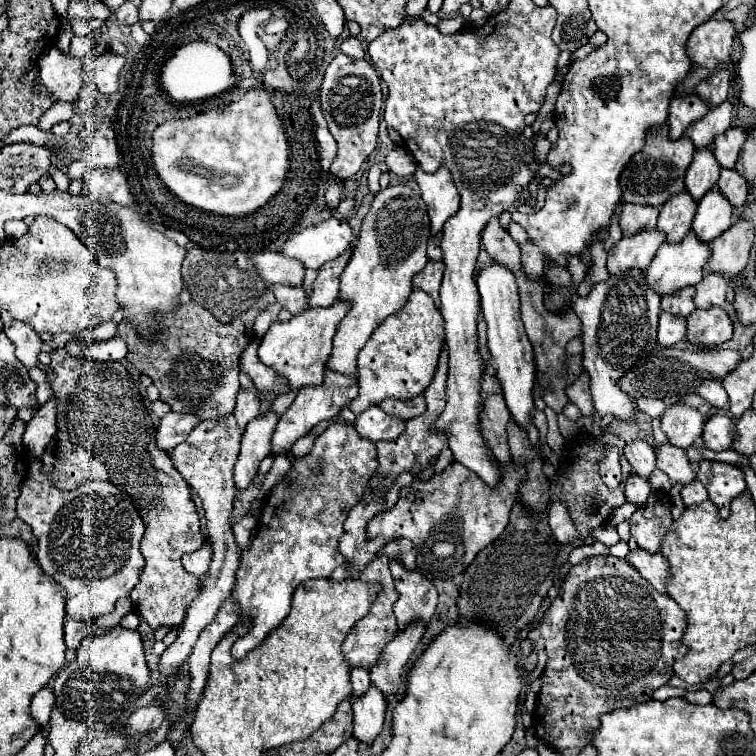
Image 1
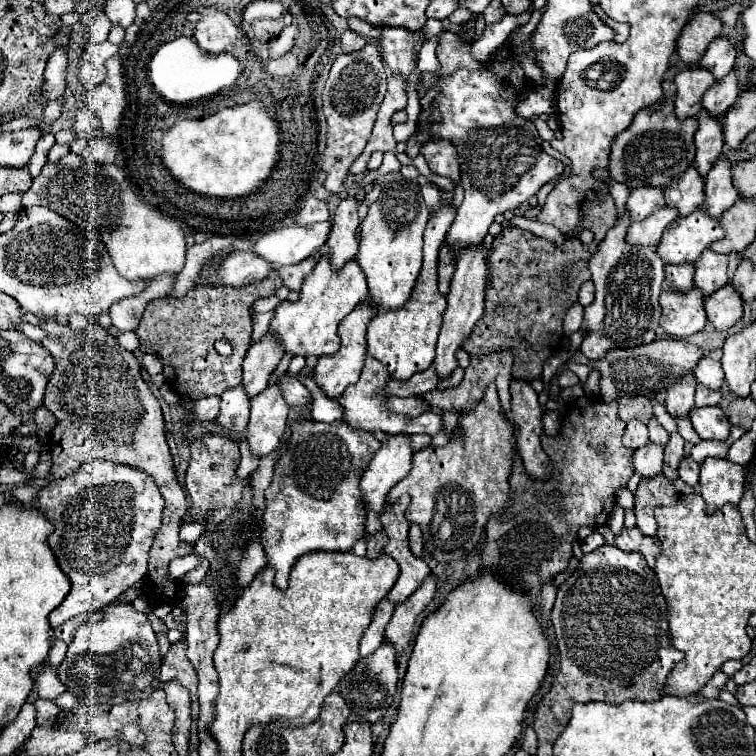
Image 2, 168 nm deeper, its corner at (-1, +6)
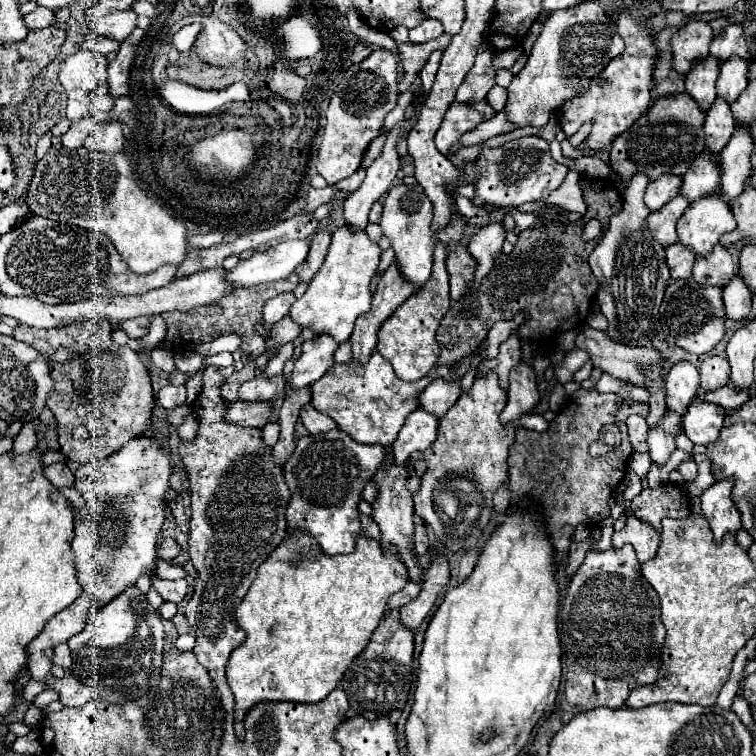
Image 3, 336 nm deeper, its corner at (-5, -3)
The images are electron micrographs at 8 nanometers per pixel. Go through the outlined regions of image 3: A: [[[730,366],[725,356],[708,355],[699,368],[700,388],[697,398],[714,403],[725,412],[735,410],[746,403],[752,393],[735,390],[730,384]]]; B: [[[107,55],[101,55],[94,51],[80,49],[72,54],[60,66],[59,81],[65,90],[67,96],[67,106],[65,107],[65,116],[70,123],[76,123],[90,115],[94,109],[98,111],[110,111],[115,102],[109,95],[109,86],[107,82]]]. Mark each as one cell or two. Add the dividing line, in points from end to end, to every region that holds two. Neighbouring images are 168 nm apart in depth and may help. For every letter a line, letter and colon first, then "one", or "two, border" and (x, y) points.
A: two, border (729, 384), (724, 384), (713, 391), (701, 390)
B: one

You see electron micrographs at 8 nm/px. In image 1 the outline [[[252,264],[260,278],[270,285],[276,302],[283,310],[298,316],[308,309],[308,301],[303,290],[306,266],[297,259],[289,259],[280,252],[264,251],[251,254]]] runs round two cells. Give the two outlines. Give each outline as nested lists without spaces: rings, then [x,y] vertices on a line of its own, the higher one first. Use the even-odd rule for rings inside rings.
[[[282,251],[254,253],[251,254],[251,259],[266,284],[303,287],[306,266],[297,259],[289,259],[288,256],[282,255]]]
[[[277,284],[272,285],[270,289],[276,298],[276,302],[282,306],[283,310],[291,312],[292,316],[298,316],[305,309],[308,309],[305,290],[301,286],[283,286]]]

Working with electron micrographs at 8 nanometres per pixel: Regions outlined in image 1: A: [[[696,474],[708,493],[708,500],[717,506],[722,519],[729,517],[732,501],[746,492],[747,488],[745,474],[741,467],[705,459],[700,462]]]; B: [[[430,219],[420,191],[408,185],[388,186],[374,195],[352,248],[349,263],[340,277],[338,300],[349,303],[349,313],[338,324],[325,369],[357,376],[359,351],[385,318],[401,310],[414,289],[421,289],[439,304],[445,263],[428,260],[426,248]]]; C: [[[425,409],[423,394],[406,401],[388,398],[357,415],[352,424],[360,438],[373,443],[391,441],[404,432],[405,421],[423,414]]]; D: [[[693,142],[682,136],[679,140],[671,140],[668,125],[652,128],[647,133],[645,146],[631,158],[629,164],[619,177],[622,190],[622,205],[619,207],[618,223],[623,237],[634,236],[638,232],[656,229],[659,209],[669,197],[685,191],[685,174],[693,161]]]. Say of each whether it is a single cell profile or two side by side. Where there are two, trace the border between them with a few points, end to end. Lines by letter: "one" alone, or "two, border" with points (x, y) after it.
A: one
B: two, border (428, 260), (411, 279), (411, 287), (413, 289)
C: two, border (378, 406), (390, 415), (399, 417), (404, 421)
D: two, border (623, 202), (651, 205), (657, 208)

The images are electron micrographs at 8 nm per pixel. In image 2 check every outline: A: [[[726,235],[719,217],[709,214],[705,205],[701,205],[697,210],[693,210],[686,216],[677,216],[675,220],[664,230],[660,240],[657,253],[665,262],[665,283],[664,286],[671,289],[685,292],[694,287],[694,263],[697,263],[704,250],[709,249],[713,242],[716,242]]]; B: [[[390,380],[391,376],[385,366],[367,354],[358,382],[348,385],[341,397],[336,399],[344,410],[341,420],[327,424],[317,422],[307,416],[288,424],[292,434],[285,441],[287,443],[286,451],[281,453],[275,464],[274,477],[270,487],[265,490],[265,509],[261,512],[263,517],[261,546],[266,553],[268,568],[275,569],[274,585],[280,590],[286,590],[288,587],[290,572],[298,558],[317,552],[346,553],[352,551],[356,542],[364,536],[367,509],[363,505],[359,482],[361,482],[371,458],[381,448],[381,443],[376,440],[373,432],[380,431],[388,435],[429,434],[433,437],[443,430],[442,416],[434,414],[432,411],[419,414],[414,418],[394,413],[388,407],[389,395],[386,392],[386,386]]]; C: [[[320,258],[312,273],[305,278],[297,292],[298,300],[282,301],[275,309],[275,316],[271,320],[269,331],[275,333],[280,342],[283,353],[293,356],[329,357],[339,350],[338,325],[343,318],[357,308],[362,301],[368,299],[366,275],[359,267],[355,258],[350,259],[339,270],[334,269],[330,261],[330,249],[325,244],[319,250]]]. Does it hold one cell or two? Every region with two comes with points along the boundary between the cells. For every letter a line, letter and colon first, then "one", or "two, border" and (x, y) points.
A: two, border (665, 264), (688, 263), (692, 265)
B: two, border (341, 420), (344, 420), (353, 427), (365, 429), (372, 433)
C: one

